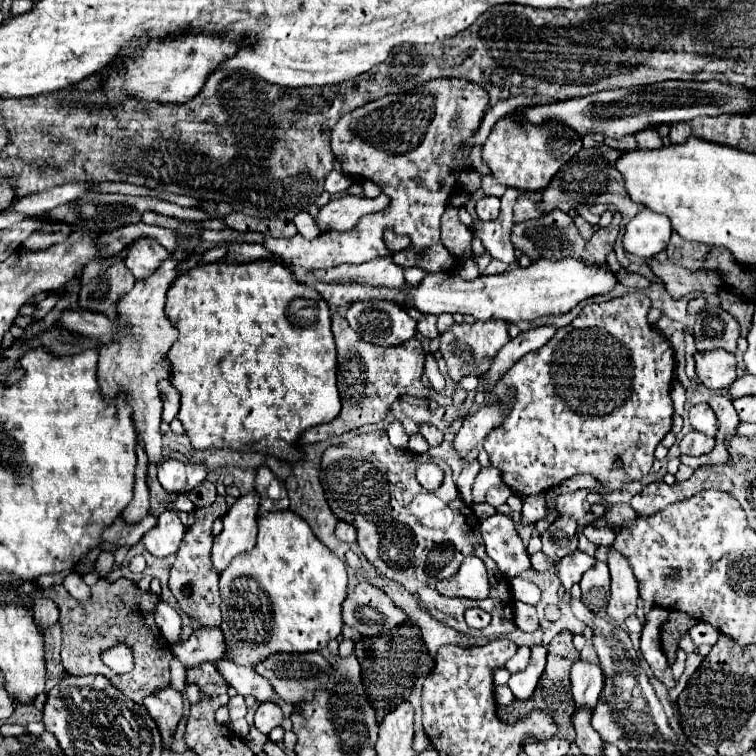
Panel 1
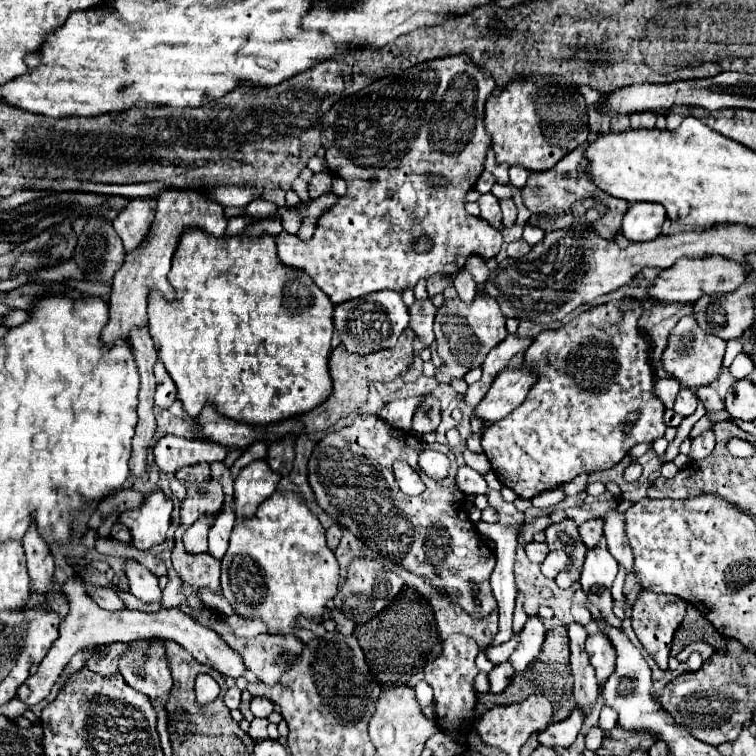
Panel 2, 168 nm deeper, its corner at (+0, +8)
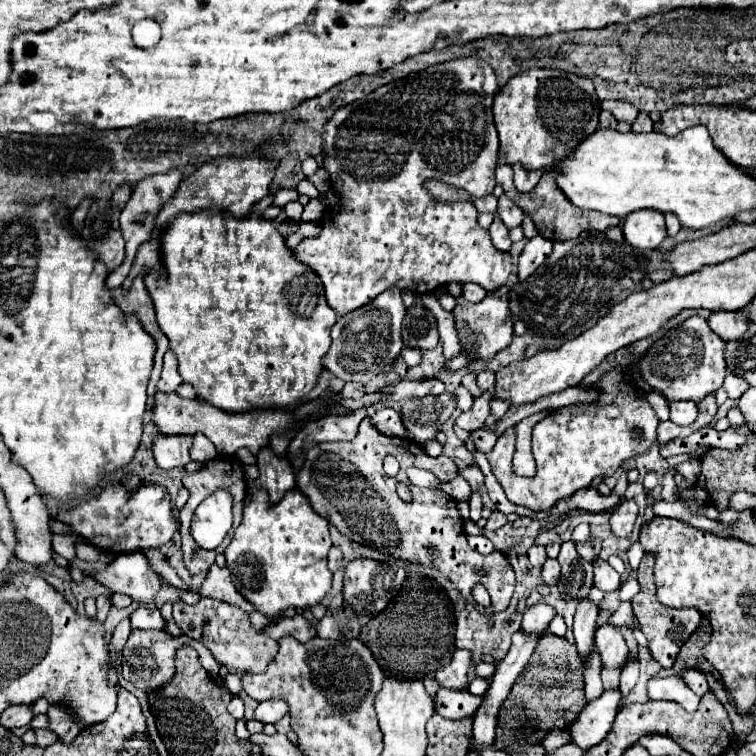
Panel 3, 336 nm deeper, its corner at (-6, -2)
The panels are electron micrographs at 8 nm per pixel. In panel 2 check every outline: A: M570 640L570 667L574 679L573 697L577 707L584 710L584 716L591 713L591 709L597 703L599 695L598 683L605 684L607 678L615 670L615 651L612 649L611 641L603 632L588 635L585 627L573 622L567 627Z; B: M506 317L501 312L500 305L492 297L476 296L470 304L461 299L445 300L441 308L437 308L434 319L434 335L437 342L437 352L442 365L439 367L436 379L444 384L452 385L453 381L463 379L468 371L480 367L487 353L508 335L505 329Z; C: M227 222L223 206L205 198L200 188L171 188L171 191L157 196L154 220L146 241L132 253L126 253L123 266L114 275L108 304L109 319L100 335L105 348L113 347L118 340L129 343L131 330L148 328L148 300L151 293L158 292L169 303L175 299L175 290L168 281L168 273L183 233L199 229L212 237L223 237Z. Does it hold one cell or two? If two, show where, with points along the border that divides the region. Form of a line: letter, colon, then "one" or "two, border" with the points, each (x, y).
A: two, border (588, 635), (585, 639), (584, 649), (594, 671), (594, 677), (598, 682)
B: one
C: one

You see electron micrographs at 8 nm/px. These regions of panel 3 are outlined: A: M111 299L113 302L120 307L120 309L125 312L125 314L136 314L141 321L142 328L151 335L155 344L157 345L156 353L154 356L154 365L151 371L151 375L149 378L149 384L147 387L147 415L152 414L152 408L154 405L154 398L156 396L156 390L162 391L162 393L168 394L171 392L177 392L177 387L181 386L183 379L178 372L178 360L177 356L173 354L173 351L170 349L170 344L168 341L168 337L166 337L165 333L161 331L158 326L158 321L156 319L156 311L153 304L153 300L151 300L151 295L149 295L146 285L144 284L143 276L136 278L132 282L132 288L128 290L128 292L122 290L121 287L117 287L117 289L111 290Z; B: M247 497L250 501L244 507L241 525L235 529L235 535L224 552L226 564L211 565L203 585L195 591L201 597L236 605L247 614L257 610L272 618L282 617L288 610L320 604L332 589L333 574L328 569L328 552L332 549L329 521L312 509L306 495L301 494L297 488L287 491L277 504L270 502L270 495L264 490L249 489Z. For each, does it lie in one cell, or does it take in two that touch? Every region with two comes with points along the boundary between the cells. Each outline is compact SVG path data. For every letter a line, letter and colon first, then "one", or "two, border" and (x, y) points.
A: two, border (169, 347), (163, 355), (161, 372), (156, 380), (156, 389)
B: two, border (225, 565), (233, 584), (254, 609)

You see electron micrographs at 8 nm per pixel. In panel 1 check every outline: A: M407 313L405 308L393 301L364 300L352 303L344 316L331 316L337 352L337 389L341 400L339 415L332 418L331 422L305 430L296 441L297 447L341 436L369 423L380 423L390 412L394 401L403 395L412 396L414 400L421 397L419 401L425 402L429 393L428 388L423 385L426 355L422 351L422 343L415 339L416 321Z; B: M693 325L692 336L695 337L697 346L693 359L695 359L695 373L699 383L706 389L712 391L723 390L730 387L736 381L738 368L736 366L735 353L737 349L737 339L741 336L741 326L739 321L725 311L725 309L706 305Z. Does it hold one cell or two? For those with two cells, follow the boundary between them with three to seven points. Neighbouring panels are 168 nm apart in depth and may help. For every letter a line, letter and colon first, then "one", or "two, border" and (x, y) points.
A: two, border (344, 316), (346, 323), (368, 343), (390, 347), (398, 345), (411, 337), (414, 338)
B: two, border (697, 351), (723, 348), (734, 354)

